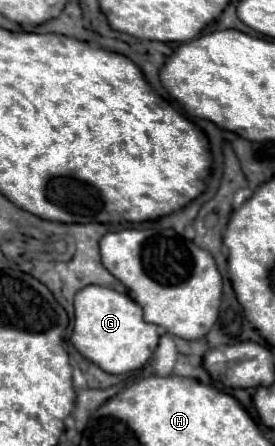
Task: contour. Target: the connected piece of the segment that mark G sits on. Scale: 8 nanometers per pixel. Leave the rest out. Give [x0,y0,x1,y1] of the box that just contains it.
[70,285,158,373]

